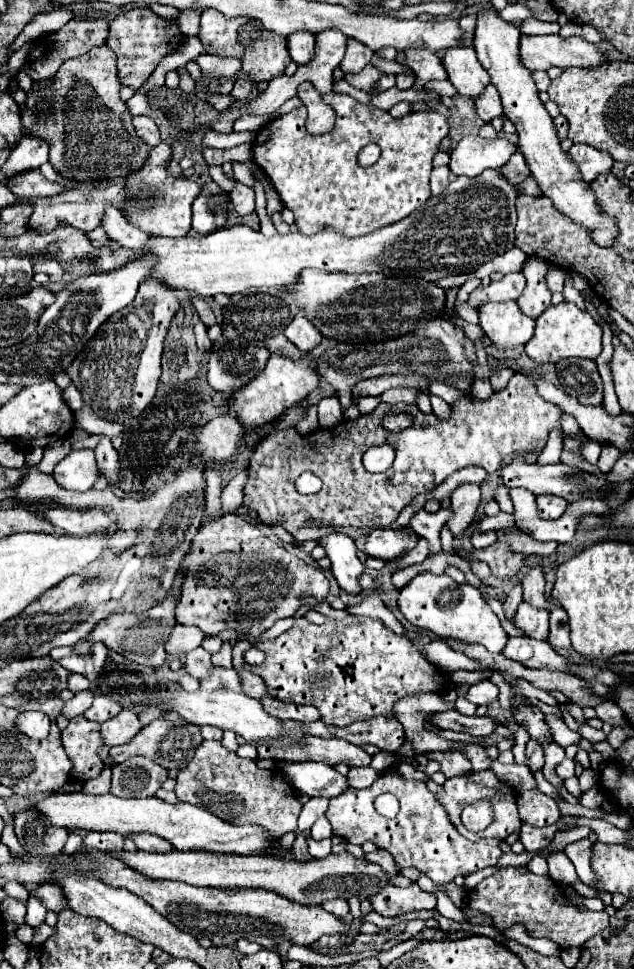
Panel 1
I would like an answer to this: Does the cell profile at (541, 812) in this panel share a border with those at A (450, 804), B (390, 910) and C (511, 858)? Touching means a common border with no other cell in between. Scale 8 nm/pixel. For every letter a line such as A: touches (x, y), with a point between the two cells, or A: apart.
A: touches (517, 809)
B: apart
C: apart

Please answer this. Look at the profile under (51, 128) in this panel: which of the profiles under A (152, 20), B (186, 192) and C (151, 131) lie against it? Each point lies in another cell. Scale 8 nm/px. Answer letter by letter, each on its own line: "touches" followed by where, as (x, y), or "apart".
A: touches (116, 61)
B: touches (141, 167)
C: touches (138, 134)

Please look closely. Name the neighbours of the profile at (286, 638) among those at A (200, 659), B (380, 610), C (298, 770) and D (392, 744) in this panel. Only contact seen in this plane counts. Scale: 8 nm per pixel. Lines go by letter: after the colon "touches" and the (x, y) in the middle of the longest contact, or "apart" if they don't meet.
A: apart
B: touches (379, 620)
C: apart
D: touches (355, 721)

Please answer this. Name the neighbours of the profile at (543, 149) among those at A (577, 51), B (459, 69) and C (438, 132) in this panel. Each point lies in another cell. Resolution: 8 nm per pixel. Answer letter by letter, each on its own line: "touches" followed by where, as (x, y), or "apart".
A: touches (519, 56)
B: touches (481, 63)
C: apart

